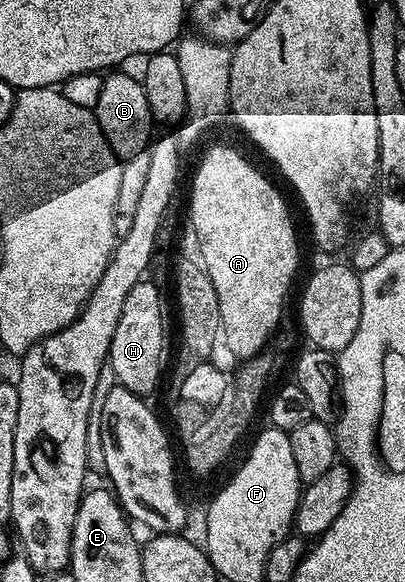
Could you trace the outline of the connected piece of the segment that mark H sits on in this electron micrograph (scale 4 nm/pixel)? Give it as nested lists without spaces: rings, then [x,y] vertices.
[[[142,280],[127,292],[127,300],[123,300],[123,312],[119,312],[119,324],[115,324],[115,336],[111,336],[109,345],[108,369],[113,369],[113,374],[118,383],[126,386],[131,392],[142,396],[149,393],[157,386],[161,378],[161,369],[165,366],[165,302],[161,299],[161,290],[150,280]]]

